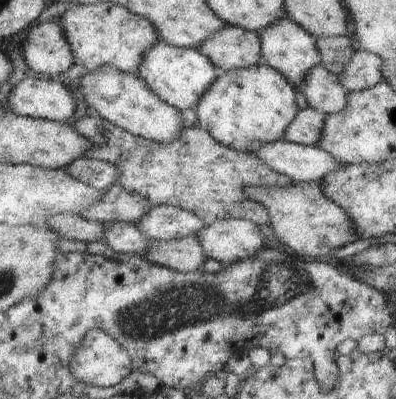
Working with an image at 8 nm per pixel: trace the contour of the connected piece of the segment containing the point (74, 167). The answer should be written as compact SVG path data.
M84 155L69 163L65 170L78 181L94 186L99 191L119 183L119 169L104 160L86 158Z

